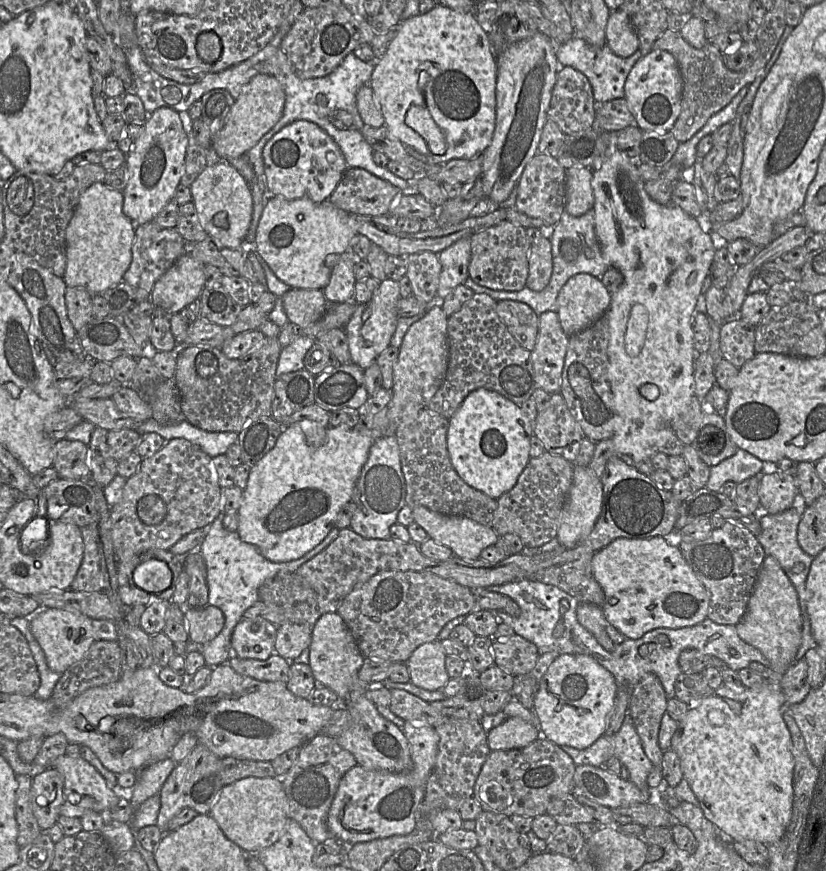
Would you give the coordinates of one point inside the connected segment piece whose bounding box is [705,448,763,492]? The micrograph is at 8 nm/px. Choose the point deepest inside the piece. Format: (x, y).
(742, 465)

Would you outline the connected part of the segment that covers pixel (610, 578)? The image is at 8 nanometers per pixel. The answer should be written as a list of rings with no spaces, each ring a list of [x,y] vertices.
[[[663,537],[617,538],[594,555],[592,571],[605,594],[602,605],[605,619],[628,639],[639,639],[657,628],[694,626],[707,618],[709,595],[706,588],[684,559],[679,547],[669,545]]]

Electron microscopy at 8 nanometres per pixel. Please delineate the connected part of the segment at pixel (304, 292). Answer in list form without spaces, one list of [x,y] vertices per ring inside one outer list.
[[[290,289],[281,296],[288,322],[304,328],[319,320],[328,308],[321,289]]]

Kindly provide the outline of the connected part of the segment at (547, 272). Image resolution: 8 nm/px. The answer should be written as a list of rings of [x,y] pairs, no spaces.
[[[546,237],[531,244],[528,255],[528,275],[526,286],[533,291],[543,290],[552,274],[552,247]]]

